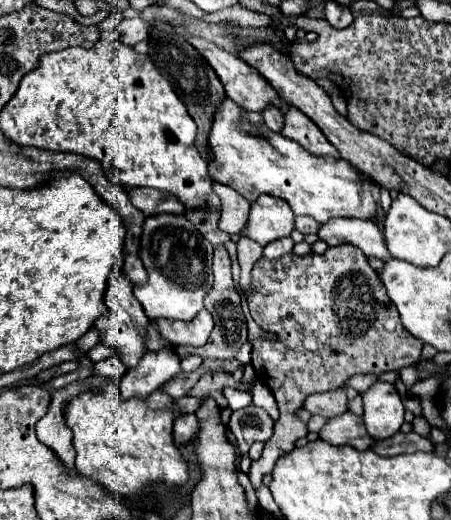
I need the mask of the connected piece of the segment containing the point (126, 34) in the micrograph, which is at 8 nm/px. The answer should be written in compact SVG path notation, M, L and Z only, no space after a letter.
M132 18L132 20L122 20L120 26L118 26L118 32L120 32L120 42L122 44L128 44L128 46L134 46L142 40L146 40L148 36L148 22L142 20L142 18Z

